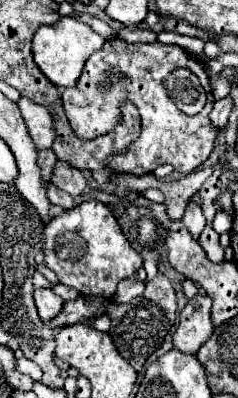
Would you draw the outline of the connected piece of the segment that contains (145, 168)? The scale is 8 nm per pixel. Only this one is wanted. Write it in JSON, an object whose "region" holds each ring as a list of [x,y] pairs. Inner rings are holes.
{"region":[[[108,39],[100,51],[90,55],[90,59],[84,65],[84,71],[80,75],[80,81],[74,89],[62,89],[62,107],[68,117],[68,123],[78,135],[78,139],[94,139],[100,135],[106,135],[108,129],[114,129],[122,115],[120,115],[120,103],[132,101],[142,117],[142,131],[136,141],[128,145],[128,149],[108,159],[108,167],[116,173],[132,173],[132,175],[146,175],[152,173],[158,165],[170,163],[176,173],[186,175],[192,173],[196,167],[200,167],[210,151],[214,149],[214,139],[218,135],[218,129],[212,127],[208,113],[214,103],[214,97],[210,93],[210,79],[200,61],[196,61],[190,53],[182,51],[176,45],[162,45],[162,43],[126,43],[122,39]],[[174,69],[190,69],[204,87],[208,95],[206,107],[200,111],[200,115],[186,115],[182,113],[172,99],[168,97],[162,79],[170,75]]]}

